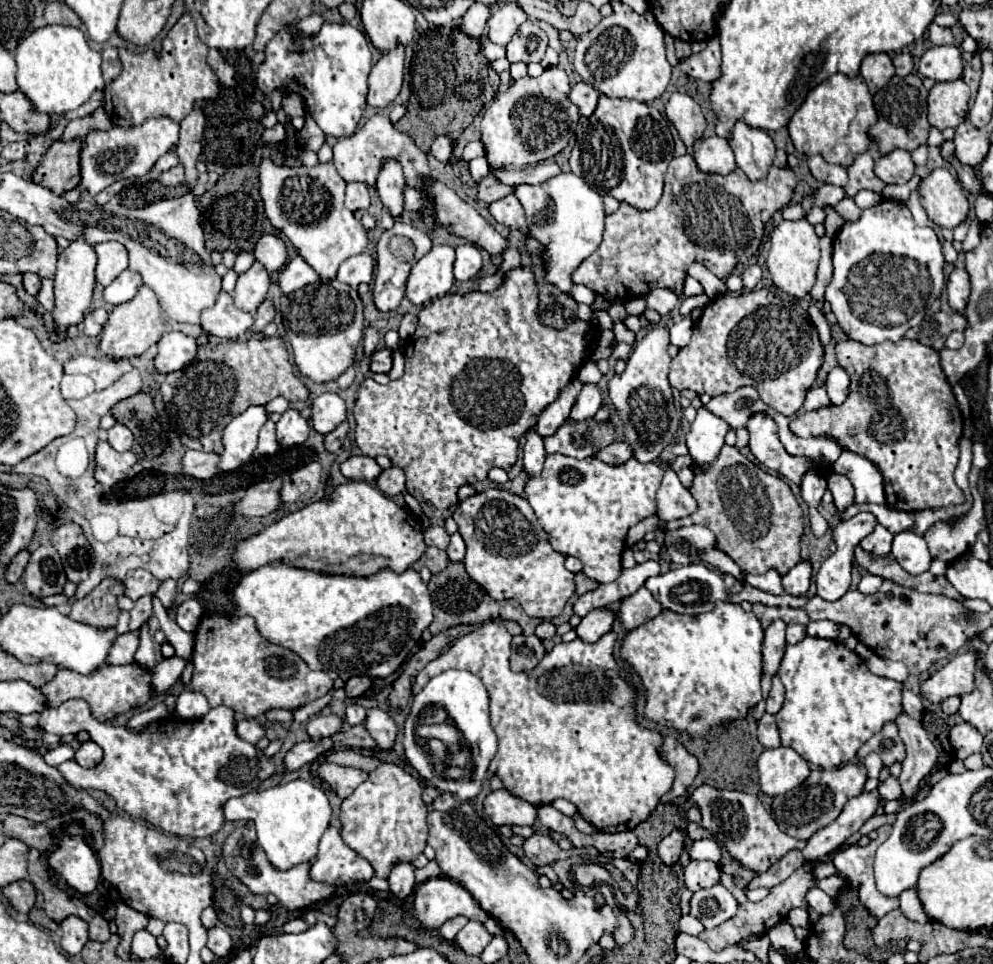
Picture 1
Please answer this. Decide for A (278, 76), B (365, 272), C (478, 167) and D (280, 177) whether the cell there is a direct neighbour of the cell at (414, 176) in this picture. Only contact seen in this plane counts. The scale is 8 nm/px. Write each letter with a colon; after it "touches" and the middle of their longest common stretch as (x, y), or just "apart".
A: touches (347, 136)
B: apart
C: apart
D: touches (338, 172)

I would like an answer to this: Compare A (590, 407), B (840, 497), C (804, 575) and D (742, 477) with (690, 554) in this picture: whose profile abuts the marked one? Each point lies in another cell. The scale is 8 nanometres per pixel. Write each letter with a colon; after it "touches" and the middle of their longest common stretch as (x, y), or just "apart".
A: apart
B: apart
C: apart
D: touches (714, 541)

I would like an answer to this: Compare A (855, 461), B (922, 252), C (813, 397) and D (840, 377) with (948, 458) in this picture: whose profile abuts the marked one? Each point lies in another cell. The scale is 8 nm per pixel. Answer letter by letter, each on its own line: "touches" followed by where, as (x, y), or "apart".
A: touches (875, 466)
B: touches (875, 344)
C: touches (816, 408)
D: touches (848, 386)

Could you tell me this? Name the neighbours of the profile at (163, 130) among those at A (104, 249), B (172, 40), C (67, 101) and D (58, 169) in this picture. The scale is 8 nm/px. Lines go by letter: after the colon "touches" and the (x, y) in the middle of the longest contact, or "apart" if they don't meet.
A: apart
B: touches (148, 118)
C: apart
D: touches (79, 162)

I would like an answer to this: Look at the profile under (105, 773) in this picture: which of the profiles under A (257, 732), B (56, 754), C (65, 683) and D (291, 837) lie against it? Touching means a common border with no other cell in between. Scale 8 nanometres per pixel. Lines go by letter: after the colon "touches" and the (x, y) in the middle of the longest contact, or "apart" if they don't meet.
A: touches (241, 735)
B: touches (64, 761)
C: touches (85, 702)
D: touches (235, 797)

